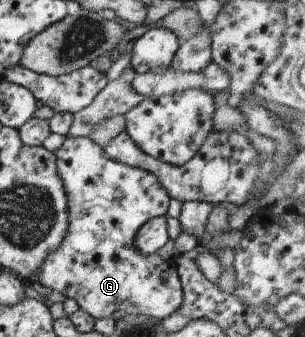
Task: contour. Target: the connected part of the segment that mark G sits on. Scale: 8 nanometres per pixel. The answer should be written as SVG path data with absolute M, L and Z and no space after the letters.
M66 136L62 145L55 151L54 155L57 172L61 177L61 182L66 192L67 208L69 209L69 224L61 244L52 253L46 256L41 268L35 274L36 277L33 277L35 284L43 285L44 287L48 287L48 289L54 289L54 291L60 291L60 293L64 294L67 298L70 297L74 299L79 309L91 315L94 320L102 317L110 317L110 319L116 321L125 315L132 314L142 314L162 320L170 314L173 314L183 302L182 286L176 271L174 259L164 261L164 259L161 259L157 254L147 256L138 253L138 250L134 249L133 246L134 234L145 221L158 216L165 216L167 213L169 197L167 196L166 190L158 183L157 177L154 177L151 173L141 170L140 168L133 168L107 158L103 149L99 145L96 145L89 137L73 138Z

